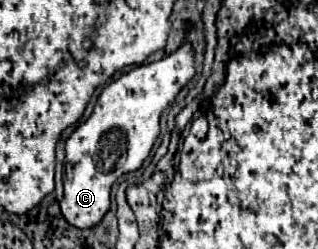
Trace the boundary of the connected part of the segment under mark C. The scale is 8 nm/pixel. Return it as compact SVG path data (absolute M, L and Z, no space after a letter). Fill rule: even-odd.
M185 36L185 40L183 40L183 44L173 52L173 54L169 54L169 56L165 56L165 58L161 58L161 60L157 60L157 62L151 62L151 64L147 64L147 66L137 66L137 68L133 68L131 72L127 72L127 74L121 74L117 80L113 80L111 84L107 84L105 88L103 88L103 92L101 92L101 96L99 96L99 100L97 100L97 104L95 104L95 108L93 108L93 114L83 122L83 124L79 124L73 132L71 132L71 136L67 138L67 162L71 162L73 164L73 174L71 174L71 178L67 178L65 180L65 198L61 200L61 212L63 212L63 216L65 216L65 220L69 222L69 224L73 224L73 226L77 226L77 228L93 228L95 224L99 224L99 220L107 214L107 210L109 210L109 192L111 192L111 186L113 186L113 182L121 176L121 174L125 174L125 172L131 172L131 170L137 170L143 162L145 162L145 158L149 156L149 152L151 152L151 148L153 148L153 142L157 140L157 136L159 136L159 118L161 118L161 114L163 114L163 110L175 100L175 96L179 94L179 90L191 80L195 76L195 58L193 58L193 46L191 46L191 42L187 40L187 36Z

